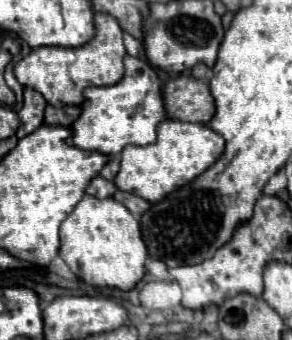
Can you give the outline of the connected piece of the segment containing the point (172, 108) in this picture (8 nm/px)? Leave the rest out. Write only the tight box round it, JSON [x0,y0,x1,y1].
[165,75,215,123]

